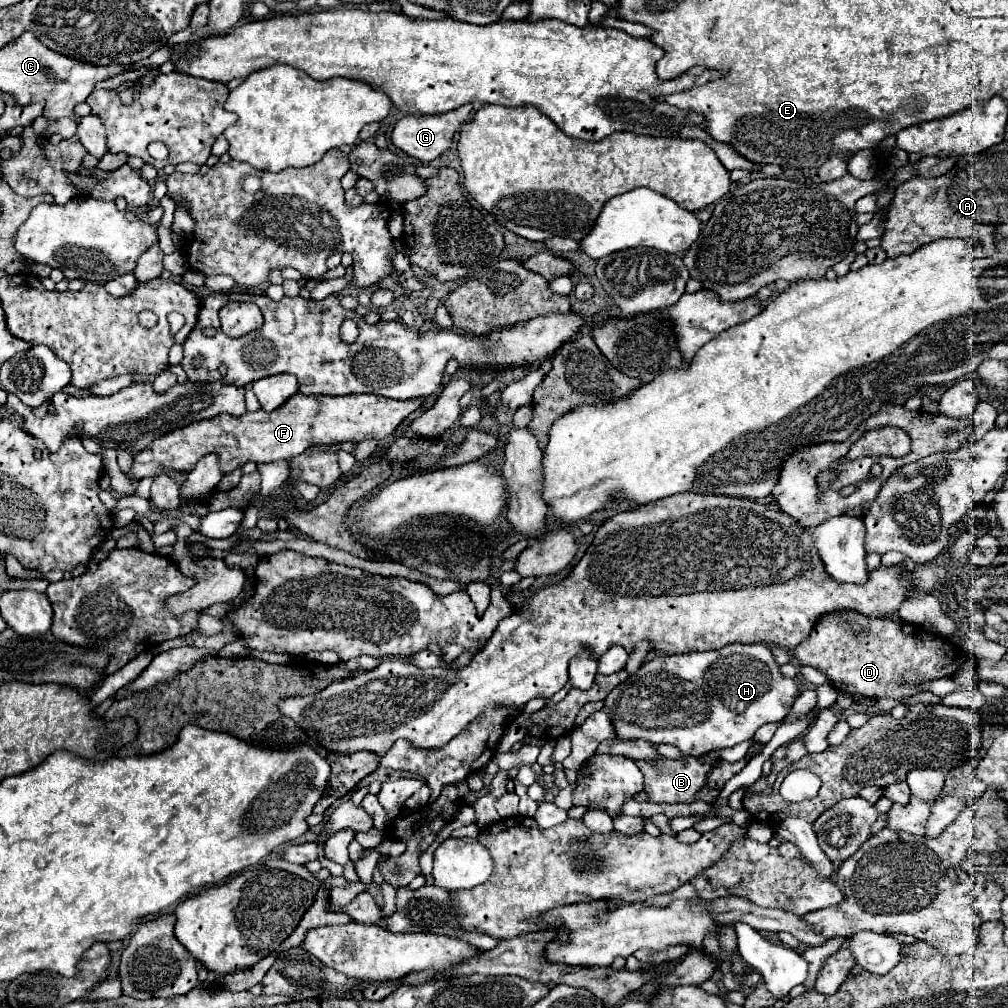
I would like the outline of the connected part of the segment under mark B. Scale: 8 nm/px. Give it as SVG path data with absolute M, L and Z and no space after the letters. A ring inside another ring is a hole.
M657 755L657 759L651 761L637 761L637 767L643 773L643 793L653 803L693 803L697 799L715 805L719 799L717 789L705 789L707 787L707 775L713 771L717 761L707 763L701 757L681 757L681 759L667 759L663 755Z

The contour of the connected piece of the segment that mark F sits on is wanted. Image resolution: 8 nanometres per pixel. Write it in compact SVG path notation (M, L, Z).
M295 393L285 405L267 413L263 409L255 413L245 413L233 417L221 413L211 419L191 423L187 427L165 433L155 439L147 449L139 451L133 457L133 467L127 473L129 479L157 477L165 471L189 473L197 461L209 453L219 457L223 473L231 473L237 467L243 467L247 461L271 463L279 459L291 459L313 445L333 445L341 441L359 443L365 439L385 439L389 437L403 419L421 407L423 399L387 399L379 395L345 395L345 397L327 397L327 395L301 395Z

